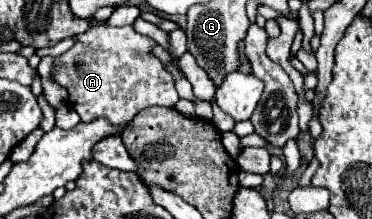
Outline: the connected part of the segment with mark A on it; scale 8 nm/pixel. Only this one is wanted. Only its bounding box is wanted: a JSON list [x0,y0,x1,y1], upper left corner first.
[51,25,179,125]

